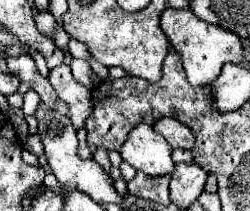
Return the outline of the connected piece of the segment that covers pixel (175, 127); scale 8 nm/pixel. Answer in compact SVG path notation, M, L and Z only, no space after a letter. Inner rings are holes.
M161 118L153 124L153 128L169 142L171 148L183 148L183 150L191 150L195 144L193 132L191 128L187 128L185 124L181 124L179 120L173 118Z

